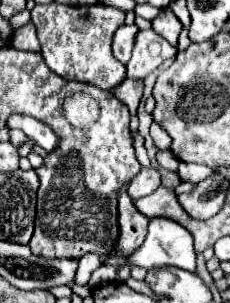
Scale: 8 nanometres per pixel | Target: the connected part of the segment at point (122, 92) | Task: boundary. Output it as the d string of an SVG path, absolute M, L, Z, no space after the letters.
M124 79L124 83L120 83L120 87L114 89L114 95L130 109L132 115L136 115L136 109L142 101L142 93L144 93L144 81L136 83L136 79Z

